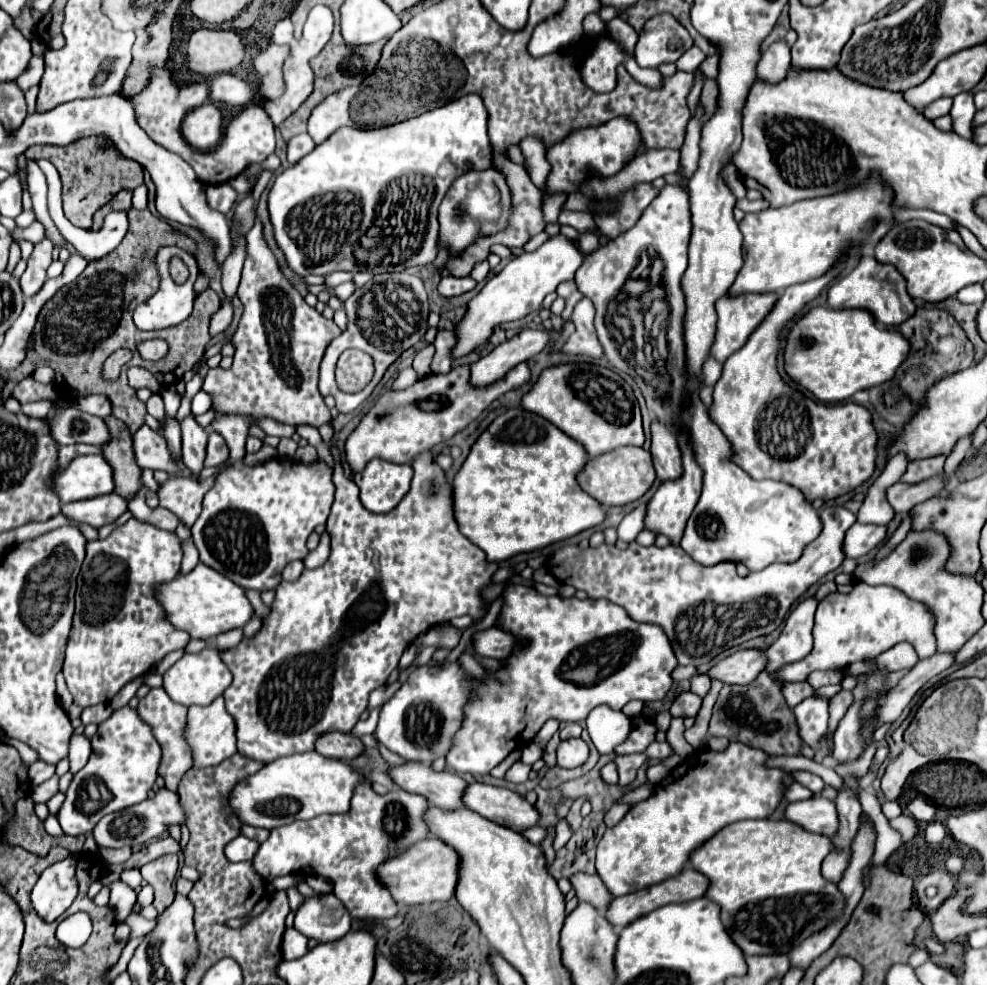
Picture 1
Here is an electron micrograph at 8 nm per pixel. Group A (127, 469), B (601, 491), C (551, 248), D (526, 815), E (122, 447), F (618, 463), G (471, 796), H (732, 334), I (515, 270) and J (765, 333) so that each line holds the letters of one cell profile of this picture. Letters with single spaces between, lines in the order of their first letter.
A E
B F
C I
D G
H
J

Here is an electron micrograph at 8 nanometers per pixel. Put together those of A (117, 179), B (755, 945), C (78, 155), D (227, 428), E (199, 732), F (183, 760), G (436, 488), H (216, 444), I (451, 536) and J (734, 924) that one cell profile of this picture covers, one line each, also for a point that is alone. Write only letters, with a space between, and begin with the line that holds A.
A C
B J
D
E
F
G I
H

